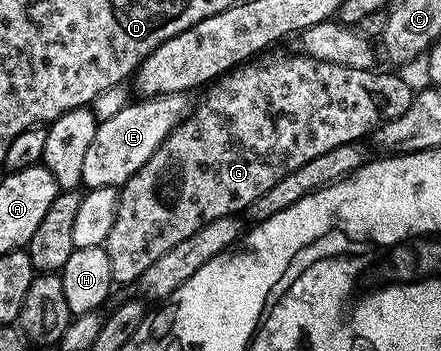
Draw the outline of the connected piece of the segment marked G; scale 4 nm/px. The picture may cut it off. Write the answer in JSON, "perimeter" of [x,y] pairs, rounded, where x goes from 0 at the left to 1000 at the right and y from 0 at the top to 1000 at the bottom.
{"perimeter":[[[696,157],[669,160],[635,162],[628,174],[599,174],[592,185],[574,182],[569,191],[546,194],[542,202],[510,217],[488,245],[492,254],[483,265],[467,268],[463,291],[447,311],[442,302],[440,316],[429,319],[422,342],[404,365],[390,370],[388,385],[358,419],[358,430],[349,430],[349,442],[340,442],[340,453],[331,453],[331,464],[322,464],[322,476],[313,476],[308,496],[286,524],[270,530],[259,647],[249,647],[249,670],[234,692],[240,726],[249,726],[249,783],[265,815],[297,815],[317,792],[322,772],[331,772],[331,761],[340,761],[361,732],[376,726],[376,715],[385,715],[385,704],[413,692],[413,681],[431,681],[431,670],[440,670],[440,658],[449,658],[467,635],[476,635],[485,624],[551,610],[576,578],[576,567],[585,567],[585,556],[612,544],[612,533],[621,533],[621,521],[630,521],[630,510],[639,510],[658,487],[685,476],[685,464],[703,464],[703,453],[714,453],[719,442],[748,430],[748,419],[776,419],[776,407],[825,396],[834,376],[837,387],[864,356],[889,345],[902,328],[912,328],[921,316],[921,305],[930,305],[939,254],[932,254],[912,222],[896,219],[889,208],[853,208],[850,194],[796,197],[723,174]]]}

